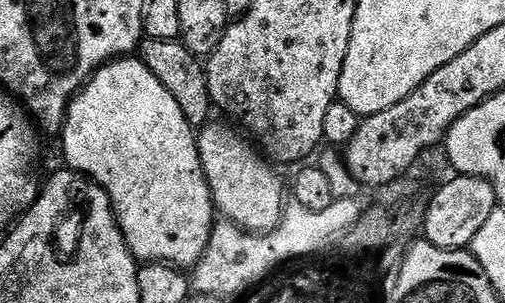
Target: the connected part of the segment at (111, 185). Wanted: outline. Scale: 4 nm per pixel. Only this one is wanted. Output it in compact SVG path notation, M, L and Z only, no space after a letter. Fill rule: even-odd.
M127 55L112 60L106 65L101 65L93 77L82 86L82 90L74 96L74 100L70 102L70 110L67 111L66 121L62 125L60 140L62 140L62 153L66 156L67 163L70 164L67 166L73 172L85 175L110 196L110 205L114 208L114 218L118 221L120 231L126 240L126 246L129 247L135 261L172 265L175 269L183 271L194 269L205 254L211 230L216 222L214 199L210 196L210 185L206 182L206 172L202 170L195 126L190 125L188 119L184 119L184 111L180 111L180 103L176 103L176 99L172 99L172 95L168 95L164 83L160 83L160 79L156 79L156 75L152 75L152 71L141 59L134 55Z

